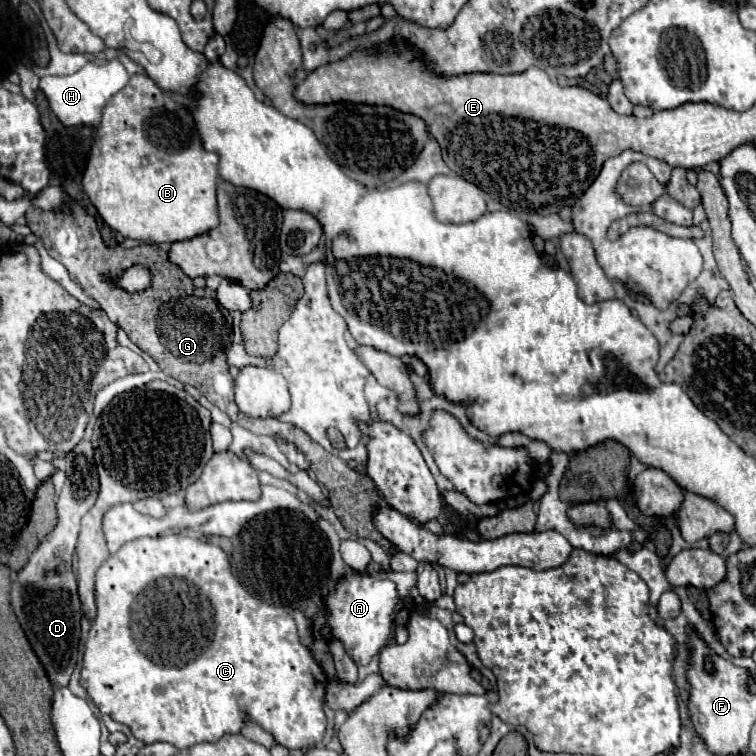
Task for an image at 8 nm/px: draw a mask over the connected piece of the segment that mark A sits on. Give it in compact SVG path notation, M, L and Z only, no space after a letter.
M366 574L350 576L336 584L334 592L326 600L328 624L332 626L332 636L342 640L346 652L356 664L366 664L370 658L388 644L388 634L392 628L392 610L398 604L396 586L390 580L376 580Z

